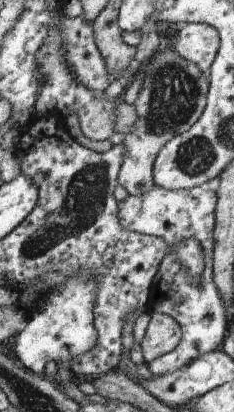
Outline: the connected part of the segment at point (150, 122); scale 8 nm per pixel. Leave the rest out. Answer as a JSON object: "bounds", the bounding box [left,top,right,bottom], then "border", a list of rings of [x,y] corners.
{"bounds":[117,47,209,197],"border":[[[162,47],[153,59],[143,67],[144,82],[135,101],[138,119],[131,134],[126,134],[124,165],[117,179],[130,196],[142,197],[156,185],[153,166],[157,155],[172,138],[187,132],[201,119],[208,105],[209,82],[201,69],[178,52]]]}

